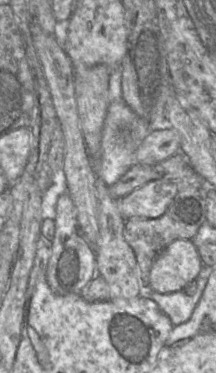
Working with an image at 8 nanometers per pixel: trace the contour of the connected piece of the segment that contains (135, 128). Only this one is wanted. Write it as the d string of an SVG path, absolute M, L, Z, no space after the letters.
M111 101L104 120L101 137L101 154L94 163L95 173L108 187L116 183L133 165L135 152L150 133L149 123L139 118L124 102Z

